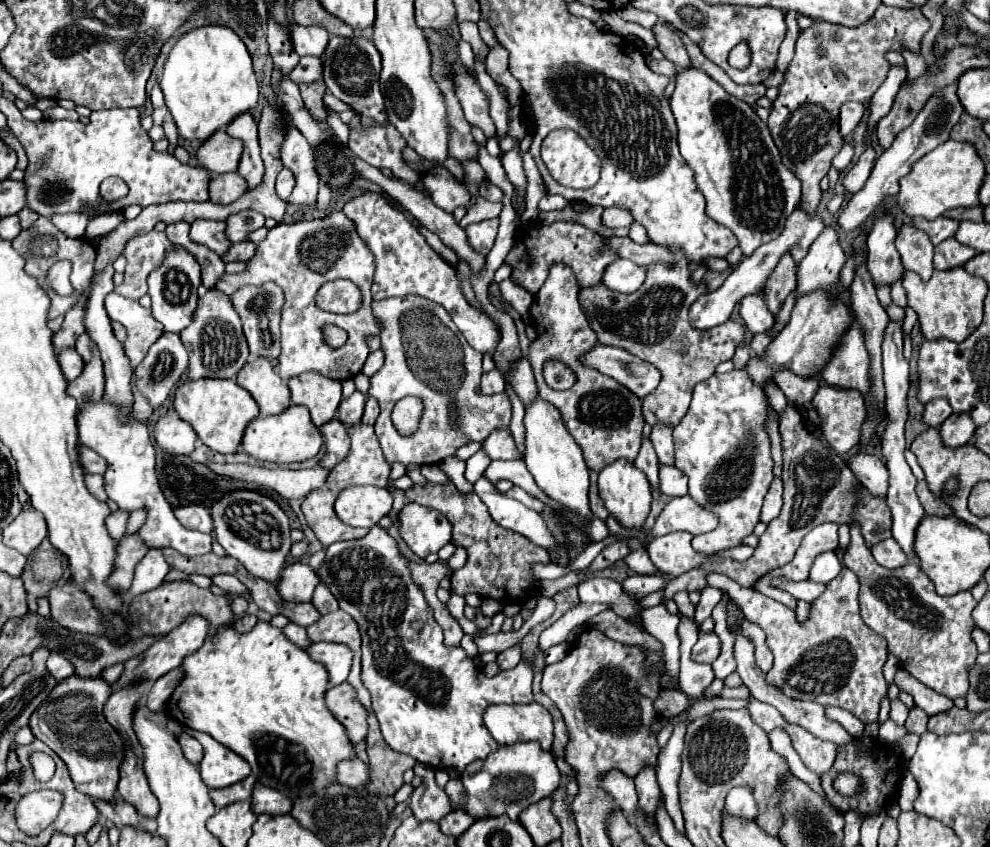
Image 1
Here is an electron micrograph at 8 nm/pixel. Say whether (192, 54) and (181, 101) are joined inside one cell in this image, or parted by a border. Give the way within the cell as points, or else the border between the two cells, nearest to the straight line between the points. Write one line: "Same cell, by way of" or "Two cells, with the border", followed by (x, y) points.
Same cell, by way of (199, 79)

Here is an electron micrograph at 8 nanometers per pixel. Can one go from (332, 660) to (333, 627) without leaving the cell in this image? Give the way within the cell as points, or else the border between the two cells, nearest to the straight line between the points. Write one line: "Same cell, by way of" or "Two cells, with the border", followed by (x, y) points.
Two cells, with the border (313, 642), (343, 643), (344, 645), (347, 645), (353, 651), (354, 654)

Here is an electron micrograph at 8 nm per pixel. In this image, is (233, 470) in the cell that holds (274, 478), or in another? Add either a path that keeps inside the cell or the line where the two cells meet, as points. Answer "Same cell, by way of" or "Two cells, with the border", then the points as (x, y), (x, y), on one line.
Same cell, by way of (253, 473)

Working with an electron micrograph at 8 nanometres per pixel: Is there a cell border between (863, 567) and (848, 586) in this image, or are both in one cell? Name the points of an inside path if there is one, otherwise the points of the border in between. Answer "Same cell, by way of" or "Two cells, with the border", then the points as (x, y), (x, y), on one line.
Two cells, with the border (843, 566), (851, 569), (858, 576), (860, 584), (860, 615), (864, 623), (874, 633), (882, 635), (887, 641), (887, 654)

